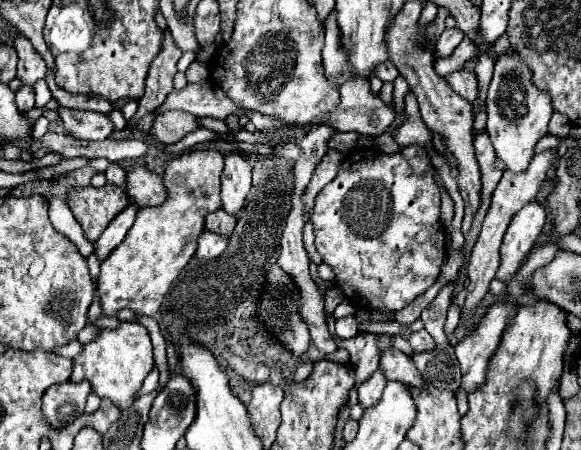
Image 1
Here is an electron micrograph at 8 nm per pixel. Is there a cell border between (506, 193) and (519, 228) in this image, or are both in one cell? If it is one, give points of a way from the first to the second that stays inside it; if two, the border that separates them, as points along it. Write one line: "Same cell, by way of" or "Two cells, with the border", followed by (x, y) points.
Two cells, with the border (496, 278), (498, 265), (500, 265), (500, 247), (513, 216), (525, 204), (536, 199)

